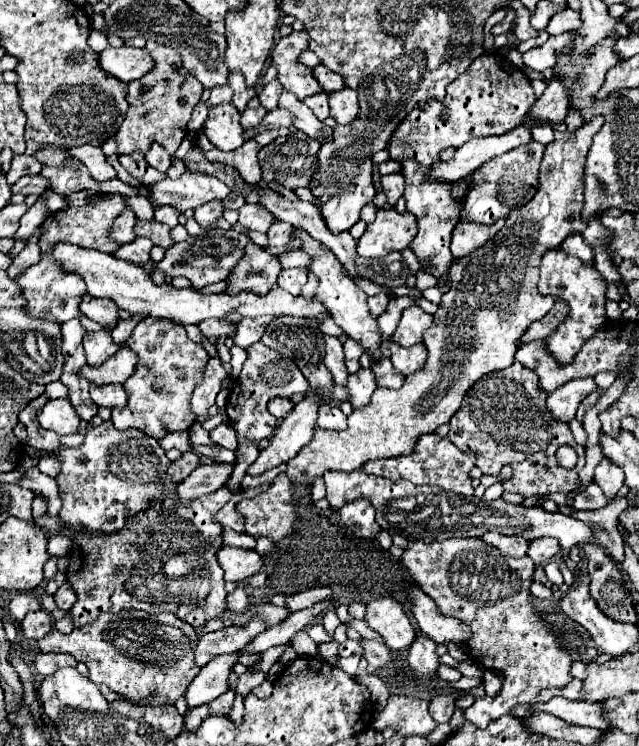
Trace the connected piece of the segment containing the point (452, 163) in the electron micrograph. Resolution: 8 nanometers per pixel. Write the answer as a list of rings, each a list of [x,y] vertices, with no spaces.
[[[521,124],[521,126],[509,130],[503,136],[497,136],[497,138],[475,138],[475,140],[469,140],[467,144],[463,144],[461,148],[455,150],[455,154],[453,154],[453,158],[449,162],[441,162],[441,160],[435,162],[435,166],[431,168],[431,174],[427,174],[427,176],[433,176],[433,182],[437,182],[437,180],[439,182],[457,182],[465,174],[471,174],[473,170],[477,170],[483,162],[487,162],[487,160],[491,160],[491,158],[495,158],[499,154],[505,154],[505,152],[509,152],[509,150],[513,150],[513,148],[525,144],[525,142],[531,142],[531,140],[533,138],[531,138],[529,124]]]

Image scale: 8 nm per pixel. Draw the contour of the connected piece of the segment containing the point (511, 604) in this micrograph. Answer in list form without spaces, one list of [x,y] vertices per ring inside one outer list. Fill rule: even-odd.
[[[449,538],[443,542],[431,542],[425,544],[421,540],[409,540],[407,548],[403,550],[401,564],[407,568],[409,576],[421,586],[425,594],[429,594],[441,614],[459,618],[463,624],[469,626],[471,636],[467,640],[467,650],[469,656],[479,662],[483,668],[495,668],[503,676],[503,688],[497,698],[479,698],[471,708],[465,710],[465,720],[471,724],[485,728],[491,720],[497,720],[499,716],[509,714],[509,710],[517,704],[527,704],[531,702],[543,688],[549,686],[565,686],[573,680],[569,674],[571,670],[571,656],[563,650],[561,644],[555,640],[555,632],[549,628],[549,624],[541,618],[541,614],[533,606],[533,594],[531,594],[531,584],[533,584],[533,570],[535,564],[529,556],[525,558],[505,558],[497,548],[485,544],[481,538]]]

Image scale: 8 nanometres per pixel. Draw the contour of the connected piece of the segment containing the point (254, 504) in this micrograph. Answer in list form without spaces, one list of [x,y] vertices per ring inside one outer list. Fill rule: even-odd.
[[[279,474],[275,482],[263,494],[243,500],[237,504],[237,512],[245,516],[245,532],[259,538],[269,536],[273,542],[281,542],[295,524],[295,514],[299,504],[309,504],[311,496],[305,500],[293,500],[293,484]]]

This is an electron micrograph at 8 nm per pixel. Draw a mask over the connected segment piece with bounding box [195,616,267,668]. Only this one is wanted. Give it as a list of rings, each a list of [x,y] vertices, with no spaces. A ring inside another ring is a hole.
[[[251,618],[251,622],[245,628],[237,628],[237,626],[229,626],[229,628],[221,628],[217,632],[205,634],[199,640],[199,646],[195,650],[195,664],[201,668],[205,666],[211,658],[219,656],[219,654],[229,654],[229,652],[239,652],[241,648],[245,648],[245,644],[249,640],[253,640],[257,634],[261,634],[265,630],[265,622],[261,618]]]

